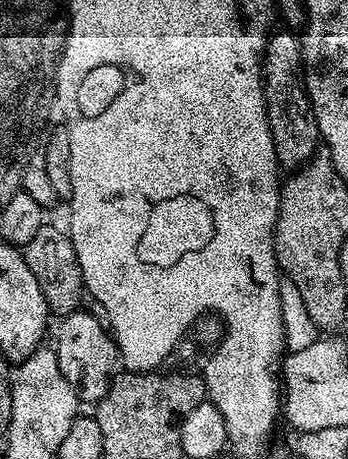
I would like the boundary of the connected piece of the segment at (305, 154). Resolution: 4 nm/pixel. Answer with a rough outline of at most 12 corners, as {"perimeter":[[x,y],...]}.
{"perimeter":[[282,30],[263,51],[275,156],[297,169],[321,136],[300,38]]}

